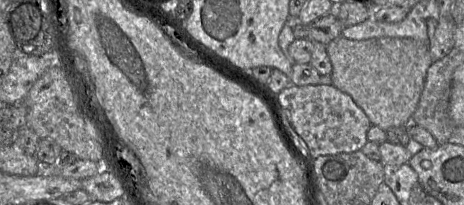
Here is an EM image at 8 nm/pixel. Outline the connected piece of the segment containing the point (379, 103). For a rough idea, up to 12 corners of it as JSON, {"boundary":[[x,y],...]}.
{"boundary":[[351,40],[326,50],[332,85],[372,125],[410,124],[429,44]]}

